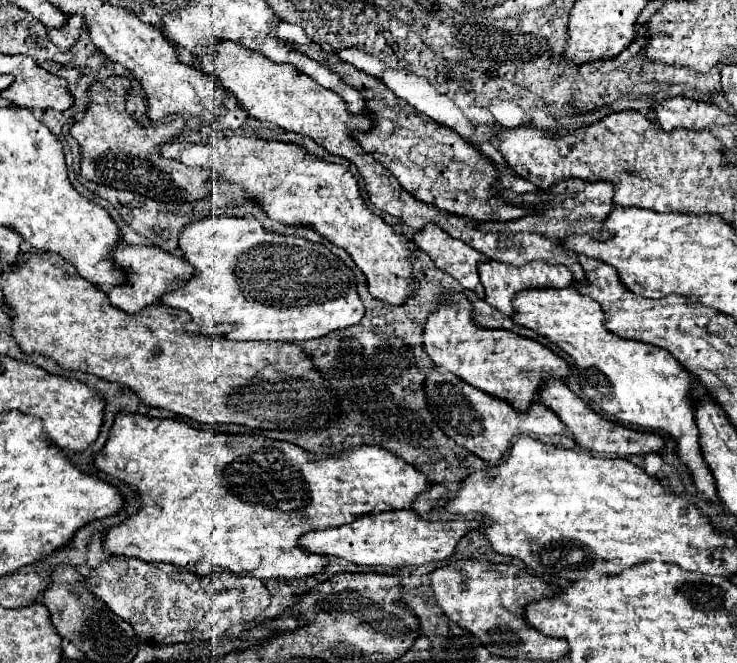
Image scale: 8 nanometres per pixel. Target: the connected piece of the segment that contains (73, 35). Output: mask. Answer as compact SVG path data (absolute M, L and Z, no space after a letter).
M68 16L66 26L62 26L62 30L48 30L48 34L50 34L50 40L62 52L66 52L66 50L70 50L78 42L82 26L84 26L84 18L82 16Z

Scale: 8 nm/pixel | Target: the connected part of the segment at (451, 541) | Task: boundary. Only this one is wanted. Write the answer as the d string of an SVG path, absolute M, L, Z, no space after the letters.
M398 510L398 512L382 512L378 516L356 518L352 524L330 530L314 530L312 534L302 536L302 548L314 554L338 556L348 562L364 566L404 568L404 566L420 566L450 558L460 538L478 526L480 526L478 520L430 522L422 520L414 510Z

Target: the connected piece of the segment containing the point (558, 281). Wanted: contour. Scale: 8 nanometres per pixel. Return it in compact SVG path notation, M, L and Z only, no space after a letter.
M480 262L478 264L478 272L480 272L480 282L484 284L486 296L484 300L498 308L504 314L512 314L512 296L520 290L526 290L528 286L538 286L538 288L566 288L572 284L572 274L566 266L562 264L548 264L548 262L530 262L524 266L512 266L512 264L504 264L504 262Z

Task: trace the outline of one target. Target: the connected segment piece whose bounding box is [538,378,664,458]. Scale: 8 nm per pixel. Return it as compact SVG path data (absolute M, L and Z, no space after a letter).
M550 378L546 380L546 384L542 386L542 392L538 392L538 400L548 406L550 410L554 410L558 414L558 418L568 426L568 430L574 434L576 442L582 448L588 448L592 452L602 452L602 454L618 454L622 458L632 456L632 454L658 454L660 450L664 450L664 438L660 434L654 432L638 432L638 430L630 430L618 422L612 422L608 418L602 418L600 414L596 414L594 410L588 408L588 404L584 400L580 400L568 386L564 380L560 378Z

